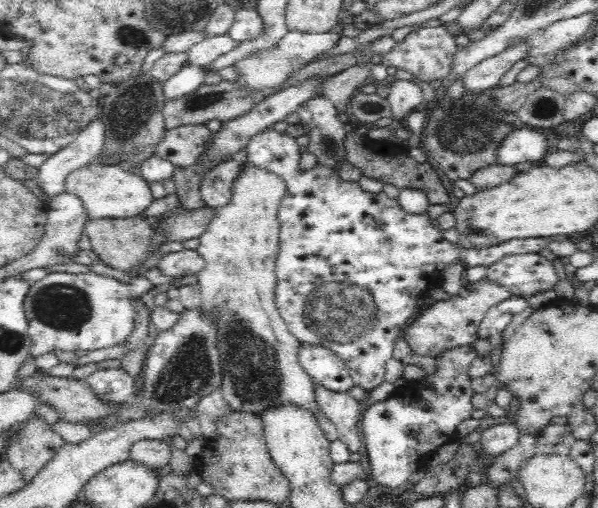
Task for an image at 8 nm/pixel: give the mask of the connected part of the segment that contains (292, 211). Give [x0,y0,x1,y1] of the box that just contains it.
[246,129,552,391]

